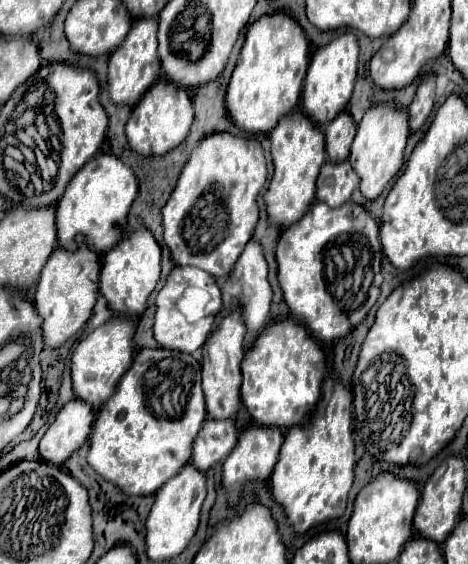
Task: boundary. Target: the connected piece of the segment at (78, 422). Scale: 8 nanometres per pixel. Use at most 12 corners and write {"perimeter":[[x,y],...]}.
{"perimeter":[[66,403],[40,441],[64,465],[88,439],[90,405]]}

